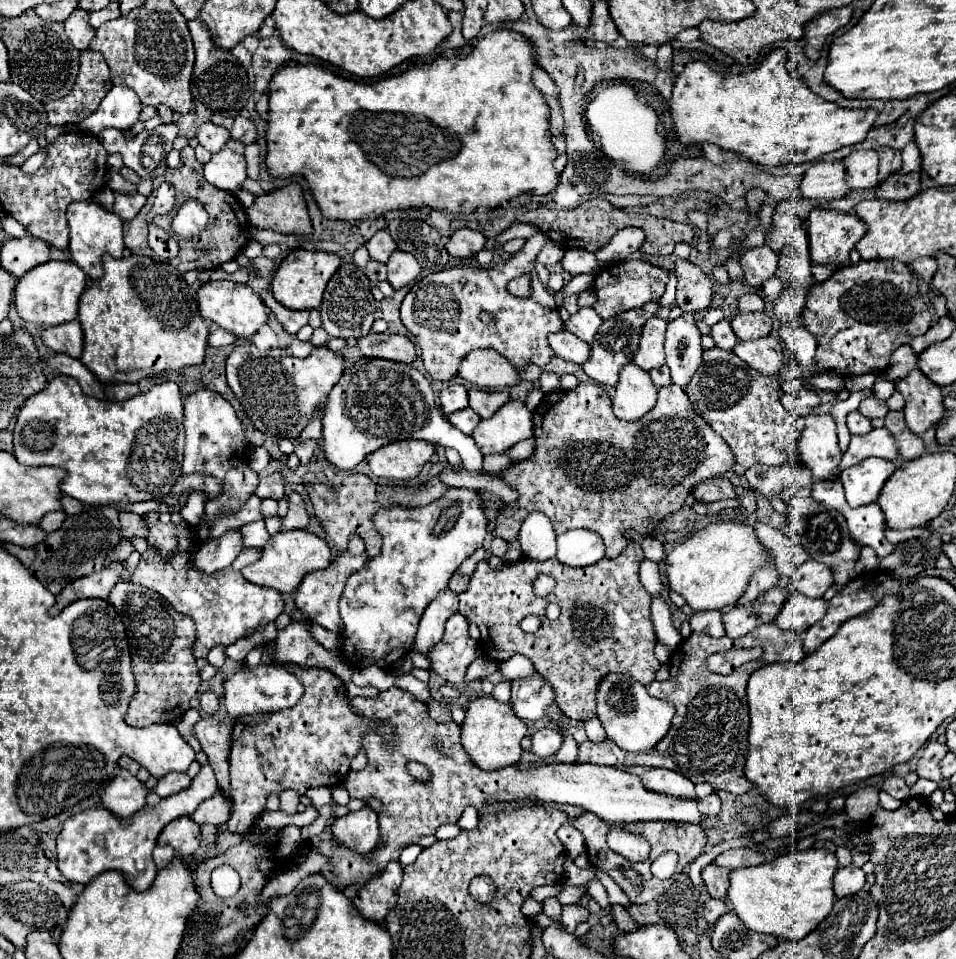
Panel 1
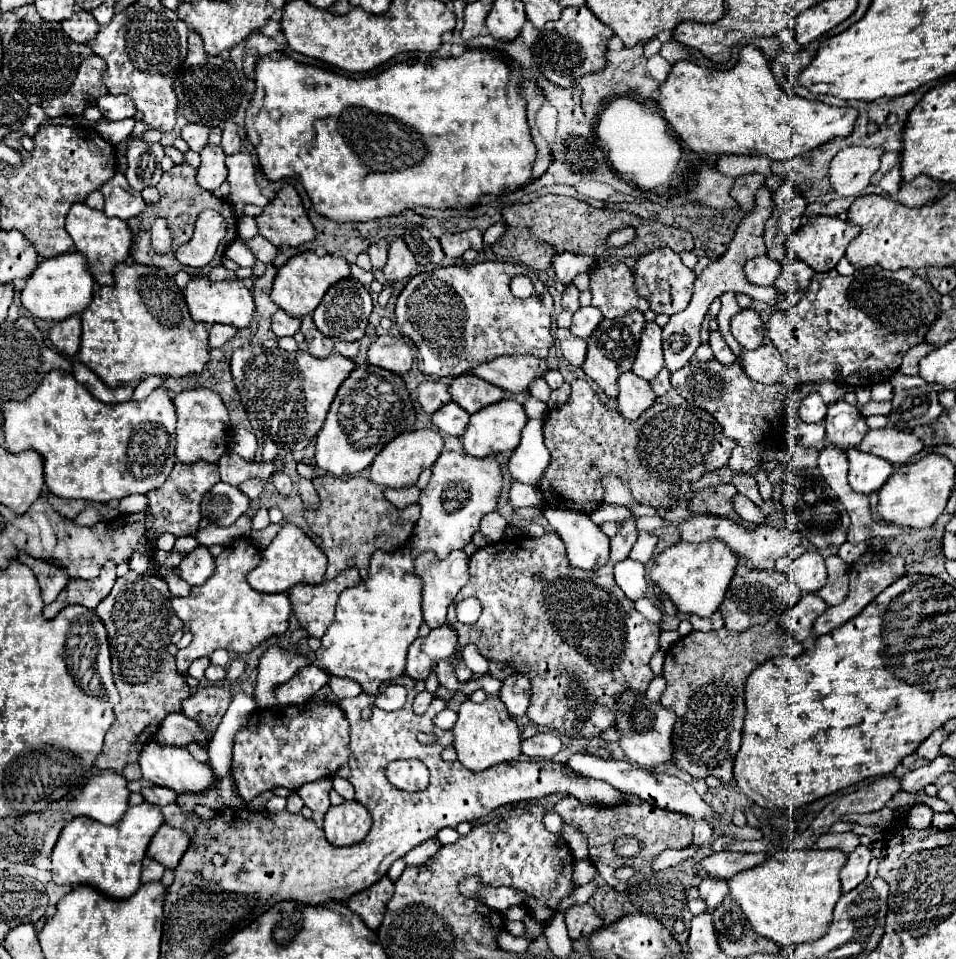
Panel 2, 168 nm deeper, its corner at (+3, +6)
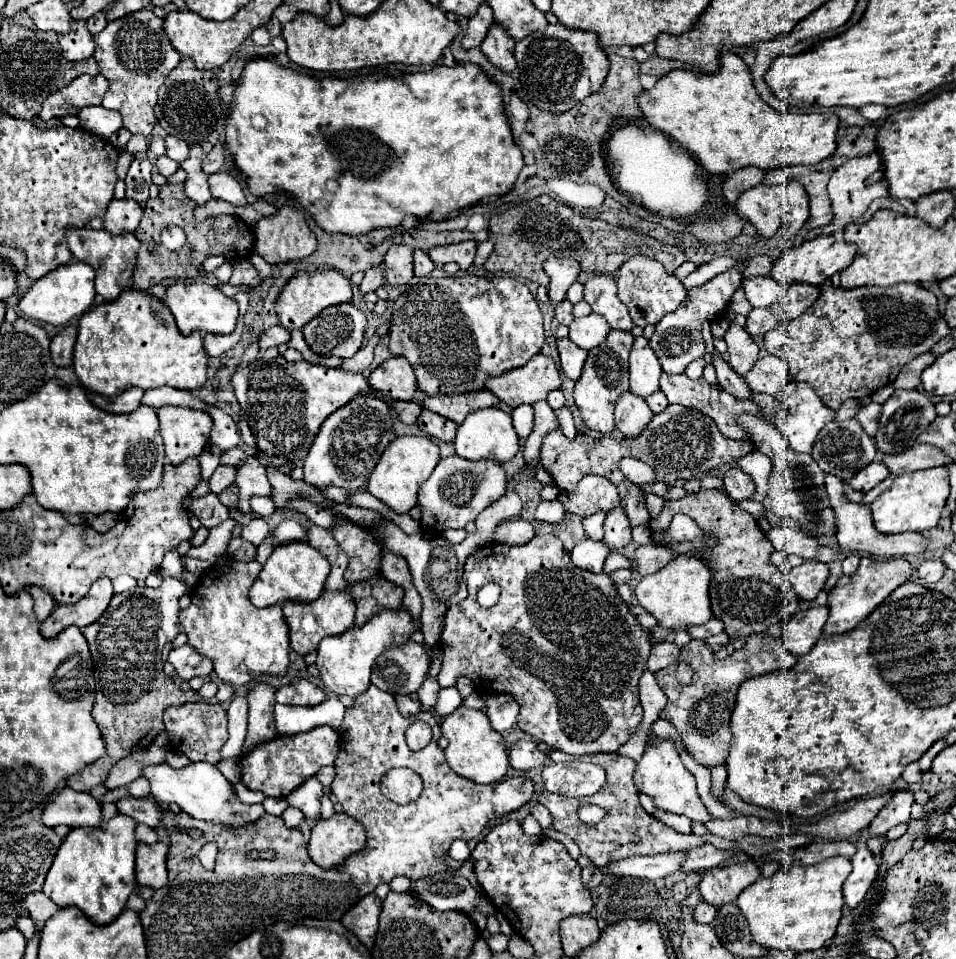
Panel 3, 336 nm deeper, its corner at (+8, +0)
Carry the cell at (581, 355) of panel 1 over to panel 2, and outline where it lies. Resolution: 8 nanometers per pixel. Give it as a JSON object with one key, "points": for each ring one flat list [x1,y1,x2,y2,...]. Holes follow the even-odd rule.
{"points":[[557,329,555,331,557,341,559,341,559,349,561,355,573,365,573,367,581,367,587,355,587,341,577,339,569,329]]}

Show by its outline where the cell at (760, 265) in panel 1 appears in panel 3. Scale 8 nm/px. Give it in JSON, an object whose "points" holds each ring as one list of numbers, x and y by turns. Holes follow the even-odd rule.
{"points":[[760,275,748,277,742,283,742,289,746,293,746,299,752,303,752,307,768,307,784,295,784,287,776,279]]}

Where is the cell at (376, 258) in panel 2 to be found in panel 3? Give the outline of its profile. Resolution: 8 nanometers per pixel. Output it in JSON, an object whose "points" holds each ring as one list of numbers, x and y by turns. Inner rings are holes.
{"points":[[374,265,370,267,366,273,364,273,364,279,360,283,360,291,362,293,368,293,368,291,376,291,378,287,384,285,384,277,382,277,382,269,380,265]]}

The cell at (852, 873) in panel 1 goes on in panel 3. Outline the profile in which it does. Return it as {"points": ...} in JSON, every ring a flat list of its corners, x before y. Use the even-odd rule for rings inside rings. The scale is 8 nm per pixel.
{"points":[[860,847,856,851,856,855,852,857,852,865,854,869,844,881,844,901,850,909,854,909,854,905,858,905,866,897,878,873,878,863,866,847]]}

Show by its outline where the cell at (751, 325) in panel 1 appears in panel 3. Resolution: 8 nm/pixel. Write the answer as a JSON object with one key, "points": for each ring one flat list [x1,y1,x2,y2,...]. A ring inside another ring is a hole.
{"points":[[732,323,730,329,726,331,724,337,726,345,728,345,728,355,730,355,730,365,732,369,736,369,738,375,748,373,750,365,754,365,754,361,758,359,758,345,754,343,752,337,748,337,746,329]]}

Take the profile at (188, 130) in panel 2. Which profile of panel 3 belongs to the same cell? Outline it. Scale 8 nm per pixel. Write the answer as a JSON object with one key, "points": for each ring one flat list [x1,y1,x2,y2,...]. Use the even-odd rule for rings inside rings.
{"points":[[168,135,166,137,166,155,178,163,184,163,186,157,190,153,190,145,180,139,180,137,174,137,174,135]]}

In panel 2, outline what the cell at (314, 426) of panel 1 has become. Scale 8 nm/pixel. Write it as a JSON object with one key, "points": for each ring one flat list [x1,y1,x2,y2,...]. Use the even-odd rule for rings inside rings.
{"points":[[225,451,225,455,221,455,221,459,217,461,219,465,219,475,221,481,229,483,229,485,241,485,247,479,269,479,271,473,275,471,275,463,273,461,245,461,241,459,237,453,233,451]]}

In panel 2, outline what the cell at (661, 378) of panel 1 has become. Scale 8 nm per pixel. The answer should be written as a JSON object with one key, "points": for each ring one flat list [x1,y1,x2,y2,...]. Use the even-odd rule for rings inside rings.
{"points":[[665,367,653,381,651,381,651,387,653,387,653,391,661,397,661,395,665,395,669,389,671,389,671,383,669,383,669,369]]}

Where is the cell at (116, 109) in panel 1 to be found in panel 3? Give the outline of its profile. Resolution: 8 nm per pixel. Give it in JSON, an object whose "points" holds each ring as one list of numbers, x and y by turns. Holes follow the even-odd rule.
{"points":[[102,105,98,107,84,107,80,113,80,123,84,129,88,129,90,133,96,133,98,137,108,139,114,131,118,131,122,127,122,119,118,111,106,109]]}

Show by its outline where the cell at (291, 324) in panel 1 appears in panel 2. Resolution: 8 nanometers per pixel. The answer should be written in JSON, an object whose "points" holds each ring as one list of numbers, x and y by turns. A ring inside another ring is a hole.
{"points":[[277,311,271,321,271,331,275,337,285,337,285,335,295,335,301,327,301,321,295,317,289,317,285,311]]}

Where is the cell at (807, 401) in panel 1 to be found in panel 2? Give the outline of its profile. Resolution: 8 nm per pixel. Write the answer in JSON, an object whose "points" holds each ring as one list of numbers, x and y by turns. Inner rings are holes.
{"points":[[811,393,801,401,801,407,799,407,801,421,805,421,805,423,821,423,825,419,825,413,827,413,827,405,821,399,819,393]]}

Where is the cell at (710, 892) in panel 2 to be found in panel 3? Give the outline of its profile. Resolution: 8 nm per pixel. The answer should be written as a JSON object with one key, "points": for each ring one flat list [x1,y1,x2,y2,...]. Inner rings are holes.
{"points":[[700,901,694,909,694,917,696,917,698,923,712,923,714,915,716,915,716,907,706,903,706,901]]}

